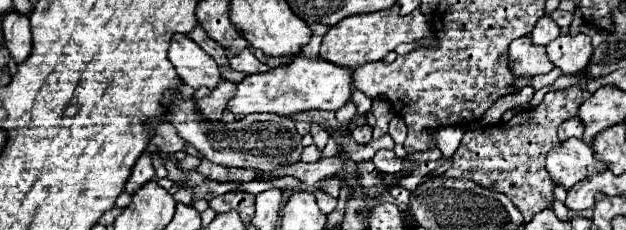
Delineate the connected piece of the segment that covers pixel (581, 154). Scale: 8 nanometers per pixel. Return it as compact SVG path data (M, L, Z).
M570 138L564 140L558 148L550 150L546 160L546 170L550 172L556 184L562 184L566 190L570 190L588 174L604 172L606 164L594 160L592 146L588 146L584 140Z

